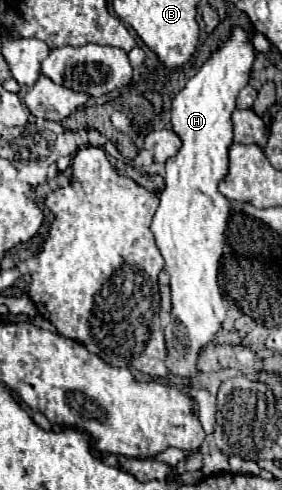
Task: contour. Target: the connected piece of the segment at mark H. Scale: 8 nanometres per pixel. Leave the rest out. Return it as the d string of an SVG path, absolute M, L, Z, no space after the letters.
M233 26L227 40L211 52L207 62L173 98L171 130L181 138L181 148L165 162L165 190L159 196L161 202L153 216L151 232L165 258L165 270L171 276L173 324L165 326L165 364L173 376L189 382L195 382L199 374L195 364L201 350L213 342L225 320L225 302L217 284L217 272L223 256L229 200L217 190L217 184L227 176L227 152L233 144L231 114L239 90L249 82L253 62L253 32Z

